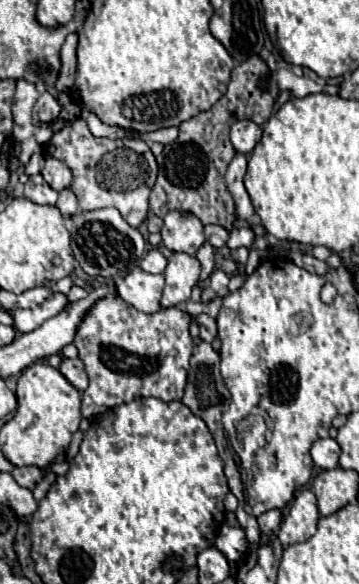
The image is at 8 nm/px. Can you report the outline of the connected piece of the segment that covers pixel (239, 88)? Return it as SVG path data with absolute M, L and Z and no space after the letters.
M250 57L232 71L232 79L228 83L228 91L214 103L212 109L198 113L180 125L180 135L174 143L164 145L162 163L158 181L152 187L150 209L158 217L164 217L168 211L186 211L196 215L204 225L222 225L226 231L234 227L236 207L234 197L230 195L224 173L236 155L236 149L230 143L228 131L230 123L246 117L246 103L252 101L252 111L262 111L262 123L270 117L274 103L278 99L278 87L274 81L274 73L266 67L260 57Z

